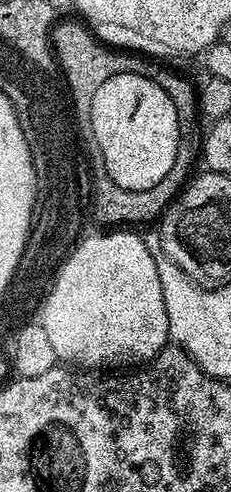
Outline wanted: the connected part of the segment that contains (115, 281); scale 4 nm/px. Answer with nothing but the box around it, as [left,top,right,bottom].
[42,231,170,370]

